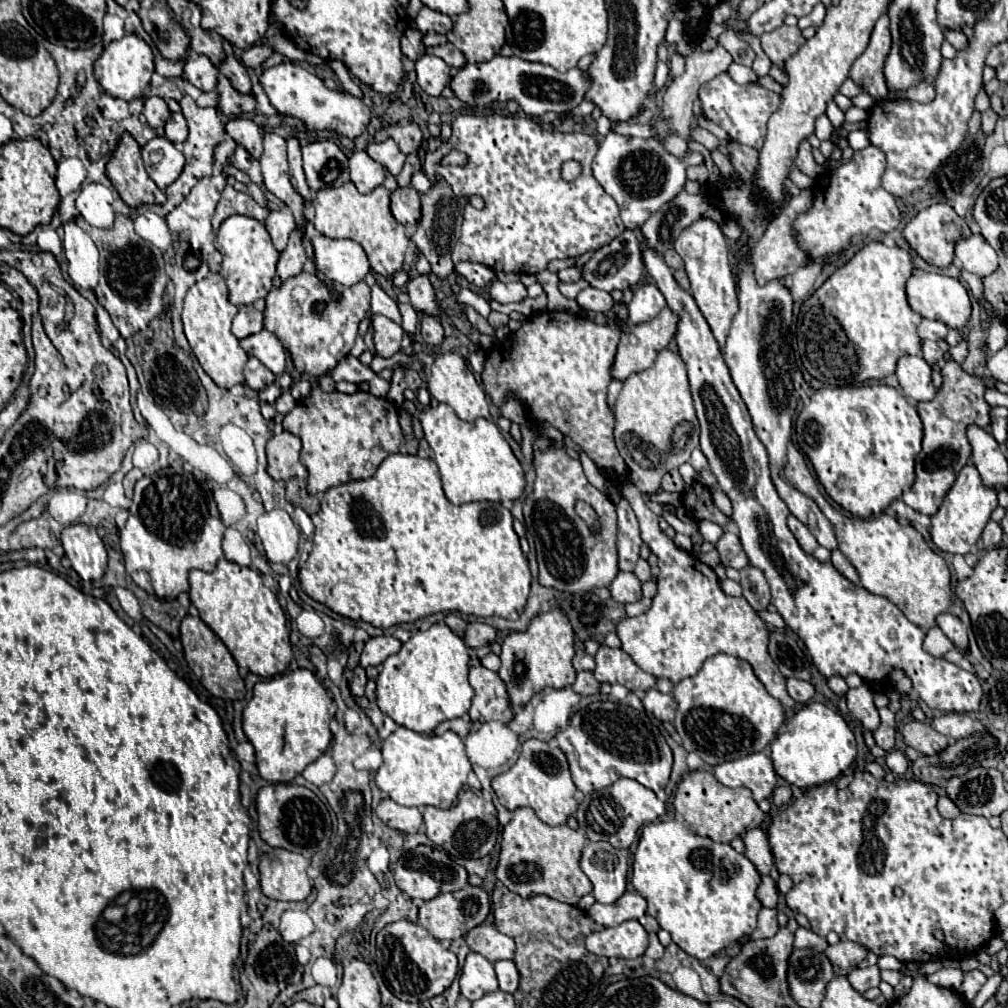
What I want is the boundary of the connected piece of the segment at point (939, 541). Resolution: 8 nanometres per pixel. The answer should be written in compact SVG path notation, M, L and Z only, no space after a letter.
M965 465L953 487L949 489L949 493L943 499L943 505L939 507L939 511L931 517L931 537L933 543L947 553L959 553L965 555L971 551L971 547L977 543L983 527L987 525L993 509L997 507L997 493L995 489L989 489L987 485L983 485L979 471L975 469L975 465Z

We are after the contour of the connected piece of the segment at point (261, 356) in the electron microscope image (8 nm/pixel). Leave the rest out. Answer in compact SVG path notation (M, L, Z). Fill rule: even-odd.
M263 329L261 333L255 333L253 337L241 339L241 347L245 349L247 355L257 357L273 375L281 375L285 371L287 353L281 341L273 333Z

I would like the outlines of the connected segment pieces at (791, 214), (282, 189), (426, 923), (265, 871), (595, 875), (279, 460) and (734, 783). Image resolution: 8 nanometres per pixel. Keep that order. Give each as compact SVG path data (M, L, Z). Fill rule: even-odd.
M809 189L801 191L797 197L791 197L791 201L781 209L781 213L769 223L769 227L763 233L763 237L753 245L753 249L751 249L751 265L753 265L753 273L755 273L755 279L757 279L759 285L765 285L765 283L769 283L773 279L783 279L783 277L795 273L807 261L807 255L799 249L799 245L793 239L791 221L799 213L805 213L811 205L813 205L813 193Z
M277 133L263 135L263 155L261 155L261 171L265 187L279 197L295 215L295 223L299 227L307 227L305 207L301 195L293 189L289 181L289 163L287 163L287 143Z
M467 885L461 891L455 891L455 893L439 893L431 901L425 901L419 907L419 925L425 927L439 941L443 941L443 939L453 941L453 939L465 937L467 931L471 931L473 927L481 925L485 921L485 917L489 915L489 911L491 911L491 903L489 903L487 891L481 889L481 887Z
M287 849L267 851L265 855L261 855L261 861L259 861L263 895L267 895L269 899L277 899L277 901L303 901L303 899L307 899L311 893L311 879L307 875L307 867L309 867L309 861L299 853L291 853Z
M589 841L583 849L581 869L593 883L593 897L597 903L613 903L625 893L627 859L619 849L611 847L611 843Z
M283 431L281 435L273 435L267 443L267 473L275 481L289 481L291 477L307 479L307 469L299 463L299 451L301 439L293 433Z
M751 753L747 757L727 761L713 767L713 775L725 787L747 787L755 801L769 799L777 787L777 775L773 763L763 753Z

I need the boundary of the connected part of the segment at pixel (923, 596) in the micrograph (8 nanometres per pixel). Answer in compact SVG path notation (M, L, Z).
M792 441L789 443L787 453L787 467L785 467L785 479L789 485L793 485L797 491L811 497L823 515L831 521L835 527L839 551L851 561L851 565L857 569L861 585L873 593L889 599L893 605L897 605L903 615L927 631L931 625L935 625L935 617L939 613L949 611L951 605L951 575L947 569L947 563L941 555L937 555L923 535L913 529L913 525L901 525L895 517L883 515L877 519L859 519L859 517L847 517L839 513L838 509L827 503L825 497L817 489L817 481L813 476L804 454L796 448Z

